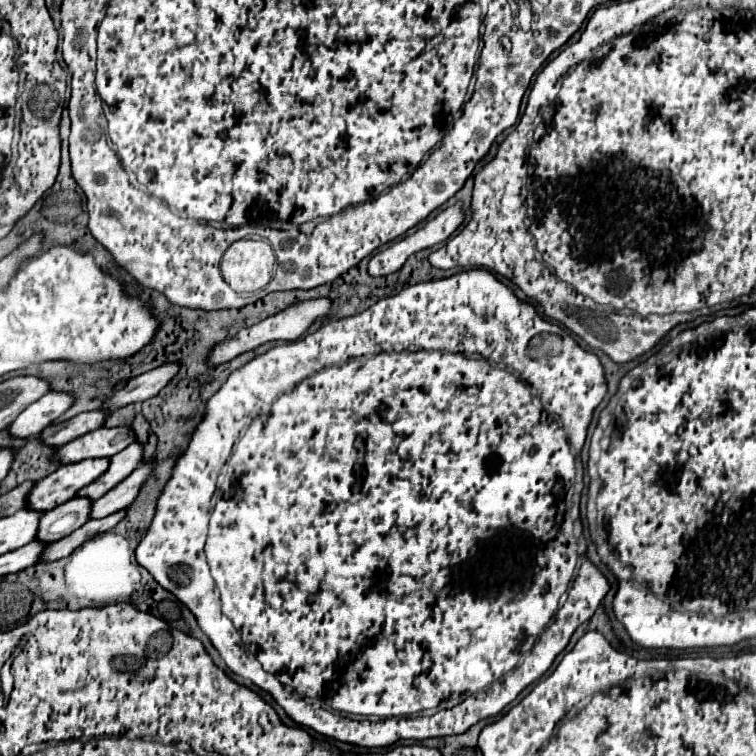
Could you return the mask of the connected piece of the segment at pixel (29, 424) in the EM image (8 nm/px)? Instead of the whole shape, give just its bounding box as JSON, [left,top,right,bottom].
[9,390,73,438]

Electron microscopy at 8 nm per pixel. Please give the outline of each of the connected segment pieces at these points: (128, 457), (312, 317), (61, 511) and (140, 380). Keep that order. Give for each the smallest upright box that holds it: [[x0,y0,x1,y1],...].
[[77,442,143,500],[209,298,333,366],[37,498,91,542],[103,362,179,410]]

